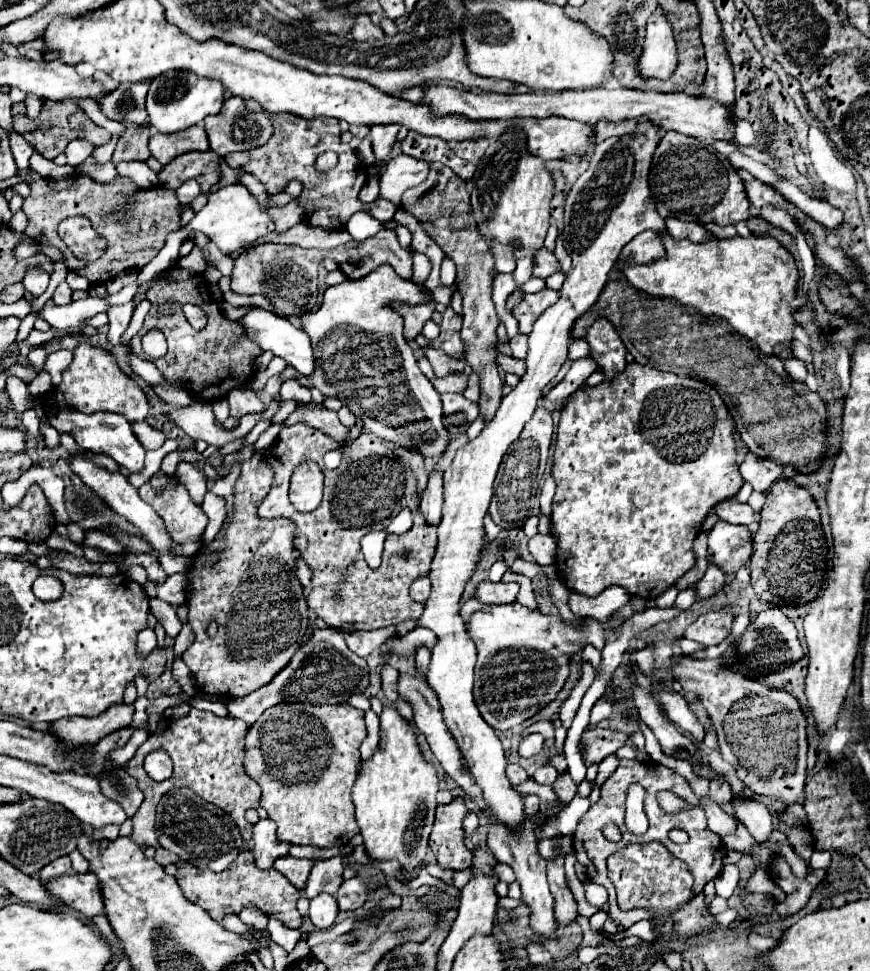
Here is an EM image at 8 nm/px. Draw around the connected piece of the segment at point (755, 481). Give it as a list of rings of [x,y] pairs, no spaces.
[[[748,454],[742,462],[740,462],[740,474],[746,482],[752,484],[754,490],[758,492],[766,492],[768,488],[772,488],[772,484],[776,480],[780,480],[782,476],[782,466],[760,458],[756,454]]]

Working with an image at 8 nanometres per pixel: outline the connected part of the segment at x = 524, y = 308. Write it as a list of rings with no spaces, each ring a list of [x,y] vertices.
[[[544,288],[536,294],[526,294],[524,300],[512,310],[514,318],[520,324],[520,332],[522,334],[530,334],[532,332],[532,324],[538,320],[538,316],[544,312],[544,308],[548,308],[548,304],[554,304],[558,298],[558,292]]]

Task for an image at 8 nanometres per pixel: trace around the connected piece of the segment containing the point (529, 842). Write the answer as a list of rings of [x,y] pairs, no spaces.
[[[488,814],[490,820],[490,832],[488,832],[488,848],[490,852],[496,856],[496,860],[512,866],[514,874],[516,874],[516,882],[522,888],[522,902],[530,908],[530,928],[536,936],[540,938],[552,938],[554,934],[558,934],[560,924],[554,918],[554,896],[548,890],[548,882],[546,882],[546,860],[538,854],[536,850],[536,838],[534,838],[534,826],[530,822],[530,818],[526,818],[524,826],[522,826],[522,836],[514,838],[508,828],[504,828],[500,822],[492,820],[492,816]]]

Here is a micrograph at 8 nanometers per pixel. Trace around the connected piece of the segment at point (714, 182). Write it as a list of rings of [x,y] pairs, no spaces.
[[[666,132],[652,156],[648,182],[656,210],[662,218],[728,226],[748,220],[750,216],[750,202],[746,198],[744,184],[728,158],[714,150],[712,144],[694,136]]]

